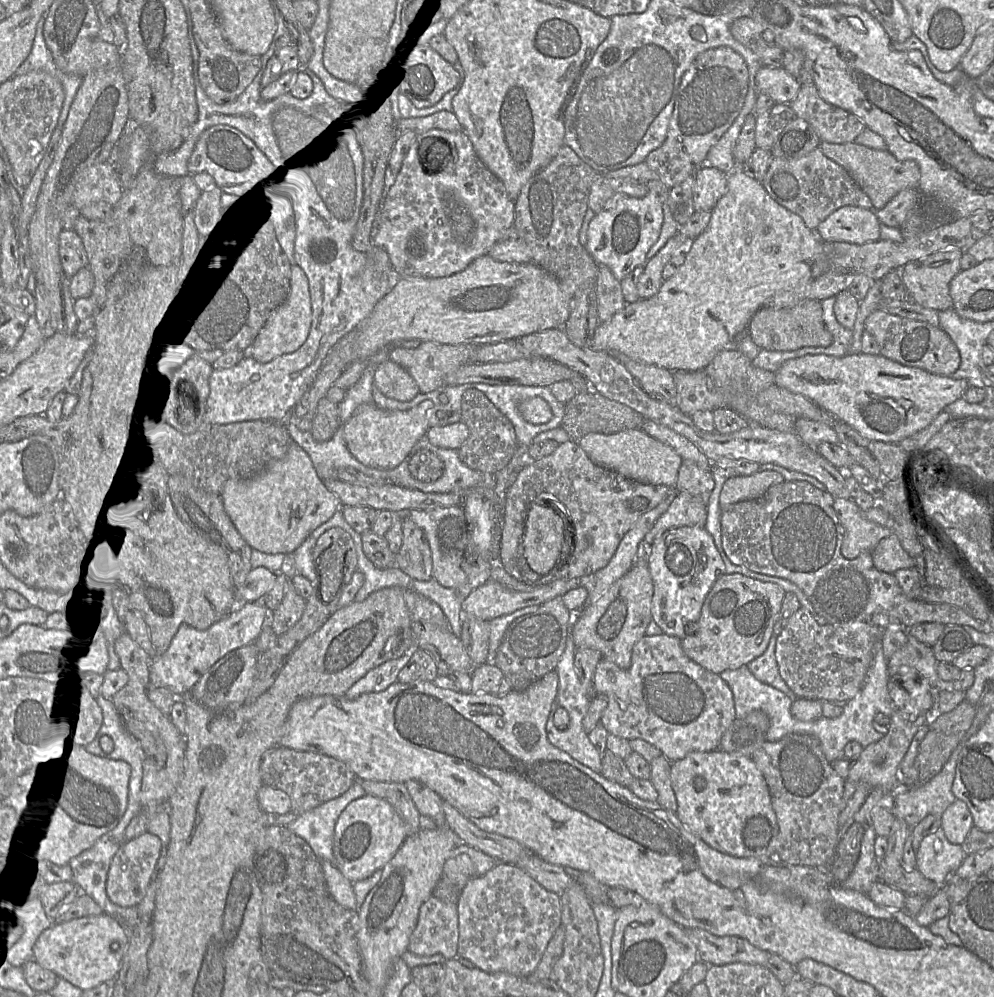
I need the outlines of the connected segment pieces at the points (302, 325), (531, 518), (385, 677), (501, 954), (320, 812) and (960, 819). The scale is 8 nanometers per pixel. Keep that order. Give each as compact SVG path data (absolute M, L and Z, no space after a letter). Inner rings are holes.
M292 265L289 284L287 299L267 319L251 346L244 350L244 355L259 363L264 364L295 352L307 339L311 325L310 291L308 279L304 271L297 265Z
M533 504L525 520L523 547L530 568L541 575L559 566L564 542L564 523L550 507Z
M405 654L370 670L346 691L345 697L353 700L365 693L386 690L391 684L398 681L399 672L407 665L411 656L412 654Z
M497 863L485 875L470 879L457 903L459 916L458 954L488 973L507 972L528 977L538 967L555 931L561 925L560 895L543 888L514 864Z
M356 781L345 793L302 813L286 828L305 840L319 860L334 863L334 830L338 818L348 804L365 795L366 791Z
M957 798L941 816L941 828L952 844L962 845L973 826L973 816L969 808Z

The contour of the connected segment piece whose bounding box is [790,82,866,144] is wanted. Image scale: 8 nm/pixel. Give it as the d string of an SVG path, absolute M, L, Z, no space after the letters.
M813 82L801 85L790 105L795 116L804 119L821 142L854 142L866 127L856 115L824 101Z

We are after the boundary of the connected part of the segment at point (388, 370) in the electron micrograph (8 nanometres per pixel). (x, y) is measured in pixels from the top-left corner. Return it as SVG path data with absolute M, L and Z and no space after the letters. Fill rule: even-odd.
M386 360L374 368L373 387L398 401L410 401L420 393L410 374L396 363Z

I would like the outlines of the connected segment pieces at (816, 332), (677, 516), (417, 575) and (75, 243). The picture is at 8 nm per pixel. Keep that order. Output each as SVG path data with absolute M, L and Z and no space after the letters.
M805 299L783 309L762 307L749 322L747 333L758 347L769 351L790 351L806 346L828 347L833 337L824 325L822 313L821 302L813 299Z
M677 492L668 509L645 536L652 545L666 531L679 527L705 527L706 505L687 492Z
M404 518L402 524L403 541L396 554L396 567L415 581L433 579L432 554L421 528Z
M75 229L63 230L60 233L59 254L63 270L70 279L89 265L84 244Z

